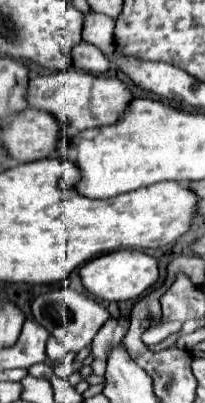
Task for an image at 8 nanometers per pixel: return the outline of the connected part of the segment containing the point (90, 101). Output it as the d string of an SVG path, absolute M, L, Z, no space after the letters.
M69 68L63 72L43 74L29 80L29 106L49 110L63 122L63 126L81 132L87 128L101 128L121 120L121 112L133 102L133 94L125 82L113 76L97 76L85 70Z

